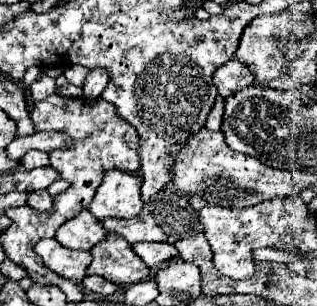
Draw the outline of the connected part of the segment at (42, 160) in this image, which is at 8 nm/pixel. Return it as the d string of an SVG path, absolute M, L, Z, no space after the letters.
M29 151L23 157L23 169L35 169L35 167L45 167L49 165L49 155L45 151Z

